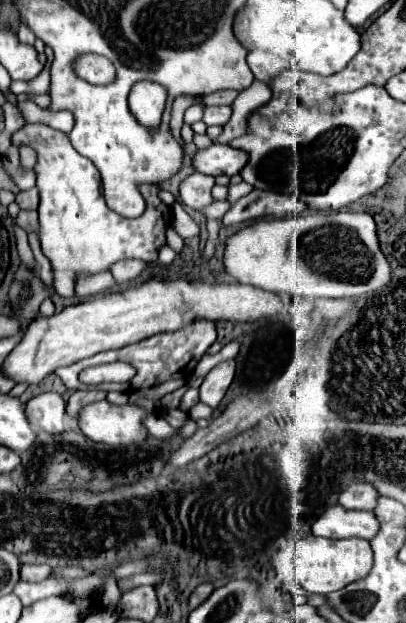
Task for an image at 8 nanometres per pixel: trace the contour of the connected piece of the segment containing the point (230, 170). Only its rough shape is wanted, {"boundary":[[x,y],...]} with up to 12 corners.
{"boundary":[[230,145],[198,149],[192,167],[204,175],[234,175],[248,155]]}

